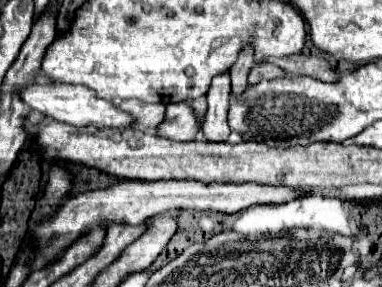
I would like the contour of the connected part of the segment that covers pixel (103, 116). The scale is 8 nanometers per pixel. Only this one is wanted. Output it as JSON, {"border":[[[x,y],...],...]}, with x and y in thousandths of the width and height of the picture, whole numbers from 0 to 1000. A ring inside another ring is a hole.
{"border":[[[89,282],[89,289],[73,289],[68,303],[58,303],[47,338],[79,380],[105,387],[110,401],[120,401],[141,422],[162,422],[162,429],[178,429],[178,436],[194,436],[194,443],[241,436],[241,443],[325,449],[325,443],[340,443],[340,429],[346,429],[340,401],[309,387],[288,352],[272,352],[272,345],[251,338],[236,310],[225,310],[215,296],[178,296],[178,289],[120,289],[120,296],[110,296],[110,289]]]}

